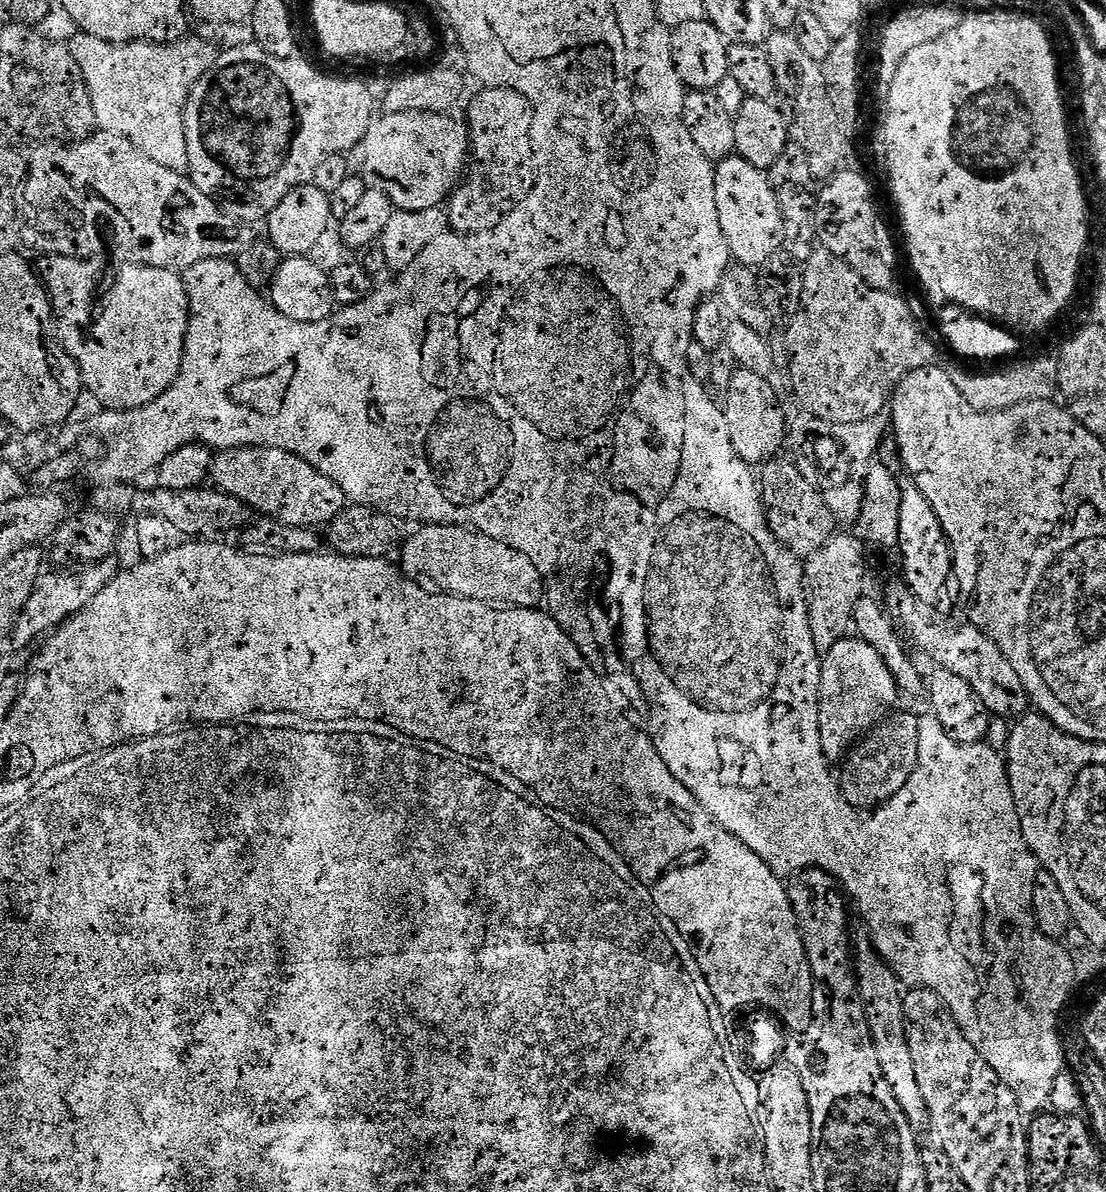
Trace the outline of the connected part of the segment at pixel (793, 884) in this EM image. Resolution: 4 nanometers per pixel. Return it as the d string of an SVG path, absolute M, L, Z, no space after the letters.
M803 867L787 873L782 887L792 917L796 920L804 952L808 956L808 969L812 971L813 981L819 990L821 988L824 991L823 1007L829 1008L832 1002L842 1002L844 996L852 996L856 992L856 983L850 978L845 953L842 951L842 920L838 915L838 904L836 908L837 885L828 873L818 868Z

